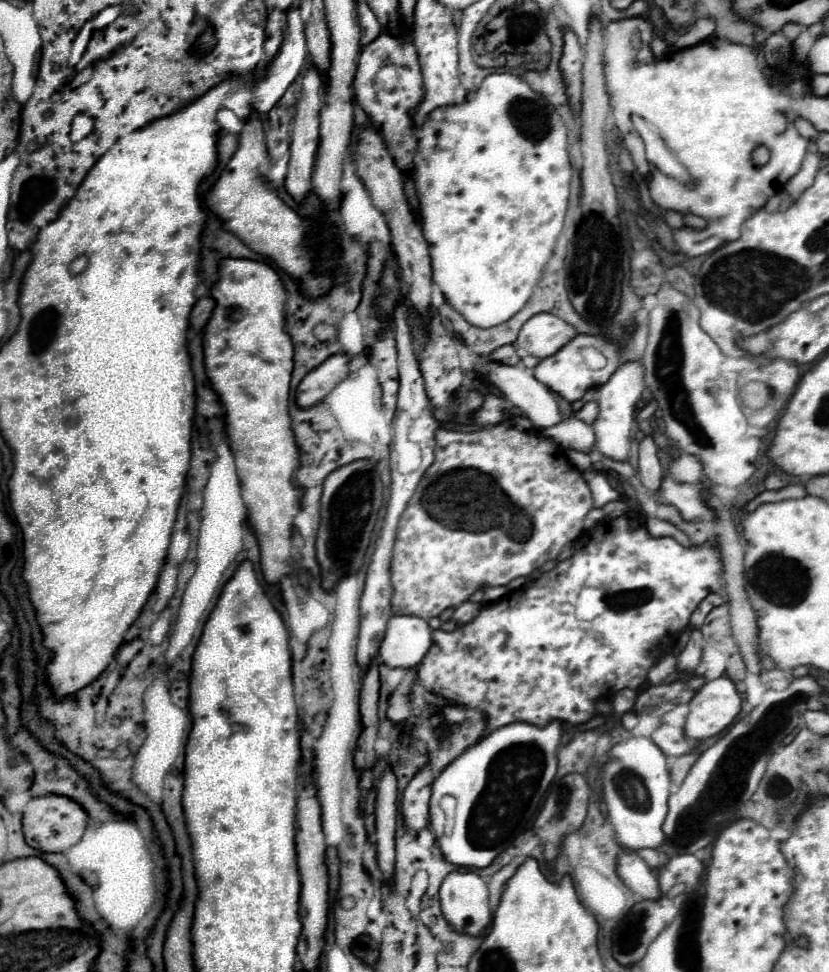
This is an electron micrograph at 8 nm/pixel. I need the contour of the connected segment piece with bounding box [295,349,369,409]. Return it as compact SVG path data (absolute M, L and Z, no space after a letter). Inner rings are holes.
M367 349L355 357L337 353L337 355L331 355L327 361L323 361L323 365L319 365L311 373L307 373L307 377L299 383L297 397L295 397L299 409L309 409L309 407L317 405L325 395L329 395L333 391L333 387L341 379L345 379L349 373L357 371L367 361L367 355L369 355Z

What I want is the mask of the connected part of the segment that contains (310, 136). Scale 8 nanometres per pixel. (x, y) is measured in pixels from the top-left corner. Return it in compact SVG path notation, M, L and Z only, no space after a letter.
M309 65L305 77L303 77L303 91L295 105L295 117L293 117L293 133L291 133L291 145L289 145L289 169L285 177L285 189L287 193L301 203L311 193L311 173L315 163L315 154L319 143L319 124L321 101L323 101L323 75L315 65Z

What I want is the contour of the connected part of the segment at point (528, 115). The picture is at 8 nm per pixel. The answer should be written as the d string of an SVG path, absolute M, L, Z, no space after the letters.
M493 73L485 77L479 91L473 91L467 95L467 99L461 105L449 105L439 107L429 113L423 127L417 131L419 147L415 151L415 193L419 193L419 217L423 225L425 241L429 243L431 253L431 267L433 267L433 281L443 289L443 295L447 303L459 311L467 323L487 329L505 323L511 319L517 311L523 309L527 299L531 297L535 285L539 283L543 275L543 267L547 265L553 247L557 243L557 237L563 229L563 217L567 211L567 199L569 199L569 181L571 181L571 163L567 155L567 129L561 121L561 117L555 113L553 105L549 105L539 93L535 93L523 79L511 75L511 73Z

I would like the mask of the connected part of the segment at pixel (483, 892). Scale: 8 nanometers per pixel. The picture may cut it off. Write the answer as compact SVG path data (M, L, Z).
M453 871L445 877L439 889L439 901L441 901L441 913L445 921L457 931L457 933L467 933L471 937L483 935L483 931L491 923L491 909L489 909L489 899L487 899L487 883L471 871Z

